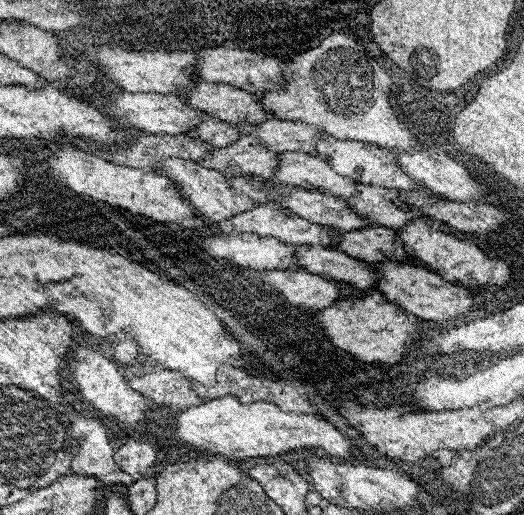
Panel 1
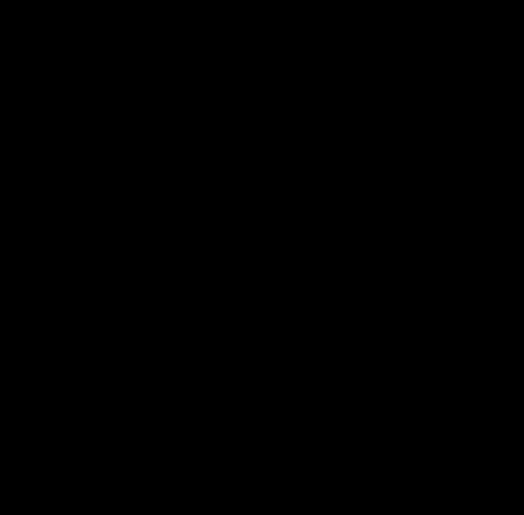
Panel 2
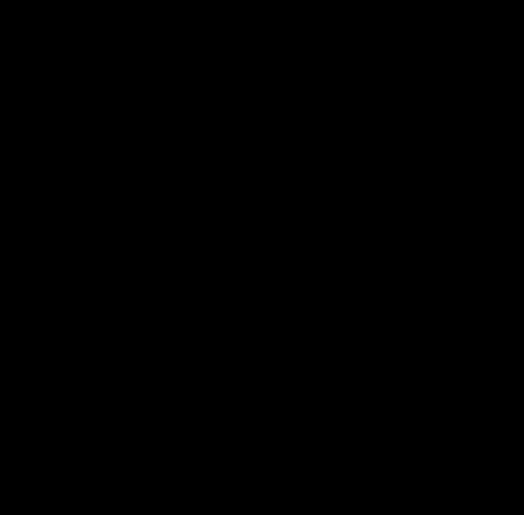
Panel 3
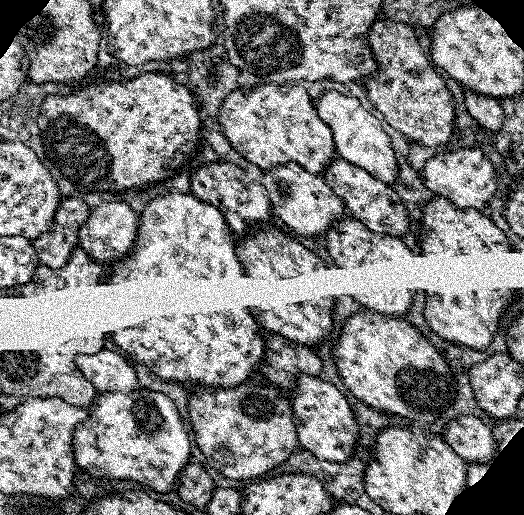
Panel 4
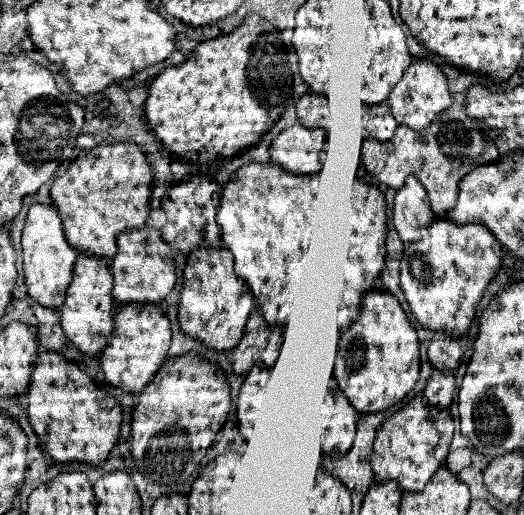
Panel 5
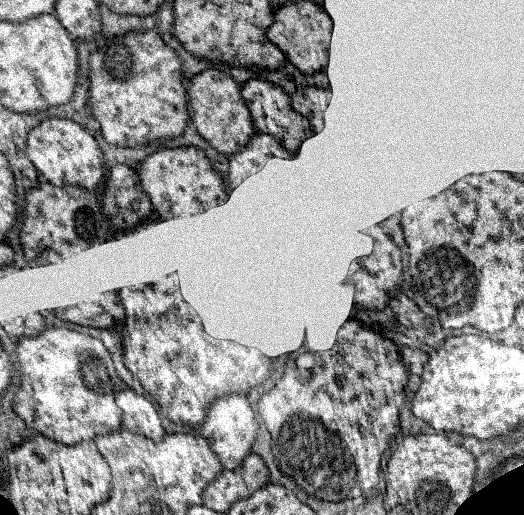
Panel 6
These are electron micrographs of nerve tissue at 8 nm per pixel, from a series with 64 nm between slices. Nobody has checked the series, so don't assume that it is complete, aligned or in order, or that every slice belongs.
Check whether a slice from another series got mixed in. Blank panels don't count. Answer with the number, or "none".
1

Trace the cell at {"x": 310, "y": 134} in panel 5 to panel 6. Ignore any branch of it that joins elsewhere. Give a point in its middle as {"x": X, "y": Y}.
{"x": 230, "y": 428}

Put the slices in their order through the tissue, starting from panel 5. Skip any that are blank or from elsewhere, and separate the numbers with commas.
5, 4, 6

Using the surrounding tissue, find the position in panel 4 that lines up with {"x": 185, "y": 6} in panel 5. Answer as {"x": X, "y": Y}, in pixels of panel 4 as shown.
{"x": 85, "y": 43}

